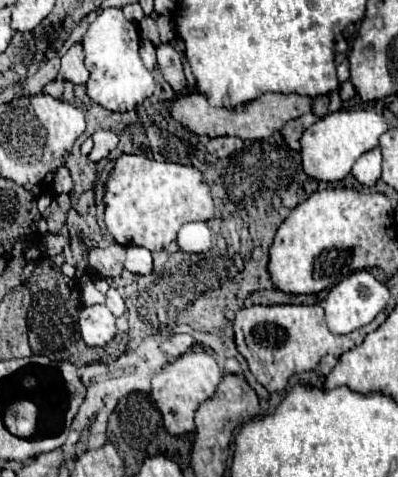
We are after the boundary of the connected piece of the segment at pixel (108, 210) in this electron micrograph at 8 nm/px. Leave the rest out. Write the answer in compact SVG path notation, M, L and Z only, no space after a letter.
M121 155L105 181L105 227L121 245L139 245L149 251L161 251L175 241L177 231L187 221L209 221L213 217L213 197L201 171L193 165L155 161L143 155Z

